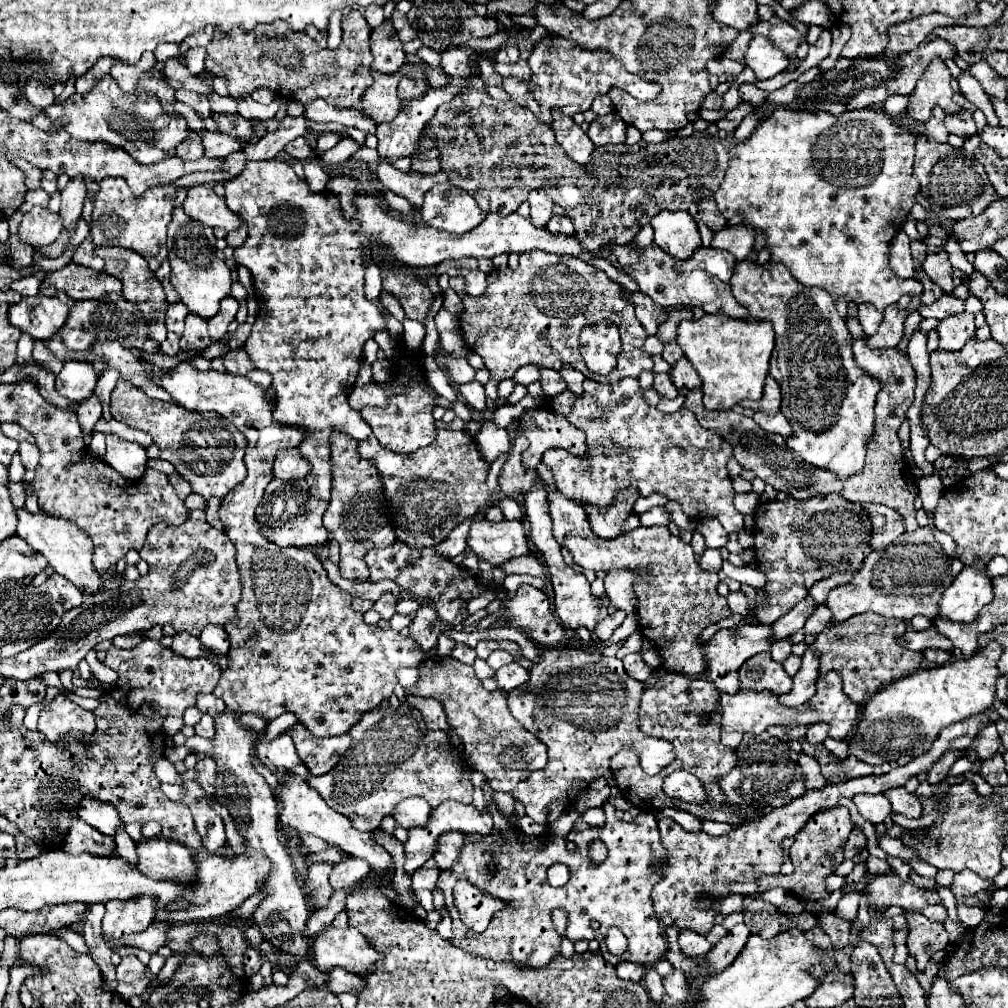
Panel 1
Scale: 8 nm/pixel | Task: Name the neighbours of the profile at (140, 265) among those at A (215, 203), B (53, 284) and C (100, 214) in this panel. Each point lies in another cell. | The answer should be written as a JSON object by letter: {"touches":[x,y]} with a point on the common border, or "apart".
{"A":"apart","B":{"touches":[115,277]},"C":{"touches":[132,251]}}

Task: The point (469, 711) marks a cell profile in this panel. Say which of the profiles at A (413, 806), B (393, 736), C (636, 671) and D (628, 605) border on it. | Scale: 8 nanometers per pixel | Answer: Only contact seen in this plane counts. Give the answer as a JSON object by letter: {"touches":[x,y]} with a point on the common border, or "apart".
{"A":"apart","B":{"touches":[465,760]},"C":"apart","D":"apart"}

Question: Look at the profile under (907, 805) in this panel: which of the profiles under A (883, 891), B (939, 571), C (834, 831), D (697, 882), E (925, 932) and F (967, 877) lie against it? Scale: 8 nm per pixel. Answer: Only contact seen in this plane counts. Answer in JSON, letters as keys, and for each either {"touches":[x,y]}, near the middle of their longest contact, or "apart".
{"A":"apart","B":"apart","C":"apart","D":{"touches":[894,787]},"E":"apart","F":"apart"}

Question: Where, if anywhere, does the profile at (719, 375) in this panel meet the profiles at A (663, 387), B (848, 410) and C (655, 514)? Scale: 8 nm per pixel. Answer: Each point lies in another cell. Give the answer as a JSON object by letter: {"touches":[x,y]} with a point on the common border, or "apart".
{"A":"apart","B":{"touches":[774,338]},"C":"apart"}

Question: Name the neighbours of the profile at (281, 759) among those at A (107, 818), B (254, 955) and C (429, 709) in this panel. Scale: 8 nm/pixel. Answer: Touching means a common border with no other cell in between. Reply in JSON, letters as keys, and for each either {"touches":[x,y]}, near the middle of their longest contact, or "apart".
{"A":"apart","B":"apart","C":"apart"}

